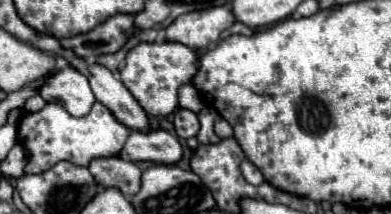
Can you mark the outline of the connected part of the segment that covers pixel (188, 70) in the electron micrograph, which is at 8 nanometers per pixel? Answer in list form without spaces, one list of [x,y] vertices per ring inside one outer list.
[[[140,43],[126,55],[126,65],[120,71],[122,83],[140,103],[140,107],[154,117],[166,117],[178,107],[178,87],[190,83],[196,73],[194,49],[180,43]]]

